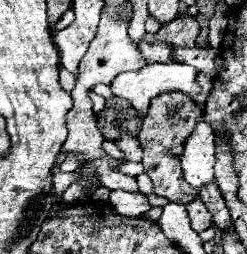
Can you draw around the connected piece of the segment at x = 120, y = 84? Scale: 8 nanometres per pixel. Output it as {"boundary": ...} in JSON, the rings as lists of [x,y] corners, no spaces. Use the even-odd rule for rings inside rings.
{"boundary":[[[149,64],[135,72],[123,72],[111,84],[111,92],[129,100],[139,118],[147,116],[149,104],[157,94],[169,88],[199,88],[195,82],[195,68],[187,64]]]}

